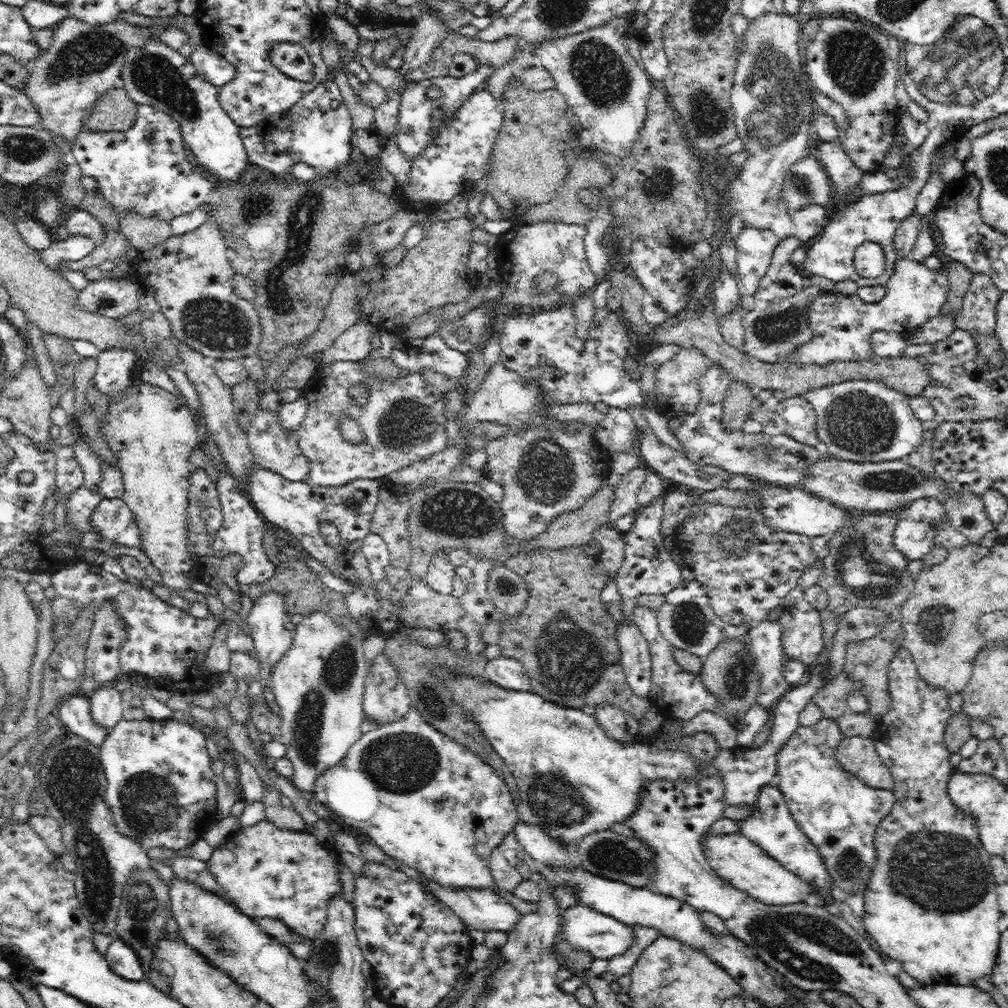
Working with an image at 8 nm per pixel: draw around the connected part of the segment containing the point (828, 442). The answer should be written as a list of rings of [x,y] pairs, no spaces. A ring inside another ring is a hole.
[[[850,380],[810,390],[806,399],[817,415],[818,439],[828,447],[830,457],[845,461],[880,462],[909,456],[924,444],[924,428],[914,415],[906,394],[885,386],[876,380]]]

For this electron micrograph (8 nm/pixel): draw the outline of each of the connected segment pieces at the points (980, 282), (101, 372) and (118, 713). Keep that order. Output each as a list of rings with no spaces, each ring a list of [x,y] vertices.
[[[974,274],[969,289],[962,302],[962,307],[959,312],[954,316],[954,325],[956,328],[966,330],[980,349],[980,355],[986,357],[986,361],[990,361],[992,365],[1002,371],[1003,358],[1006,356],[1003,348],[1000,346],[999,340],[995,336],[996,326],[996,306],[1000,300],[1001,290],[993,284],[992,279],[987,274]]]
[[[106,348],[99,350],[97,356],[98,368],[93,377],[94,387],[104,395],[110,396],[110,401],[124,397],[135,386],[132,382],[132,370],[137,354],[129,348]]]
[[[115,680],[102,684],[96,698],[89,701],[90,712],[95,724],[107,728],[108,732],[122,720],[122,704],[120,693],[115,687]]]

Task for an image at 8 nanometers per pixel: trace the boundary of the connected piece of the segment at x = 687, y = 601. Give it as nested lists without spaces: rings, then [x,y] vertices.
[[[684,579],[674,590],[665,594],[665,598],[665,602],[657,611],[657,621],[663,637],[671,642],[674,648],[690,652],[698,658],[708,657],[708,654],[722,642],[722,630],[726,624],[712,610],[705,586],[696,579]]]

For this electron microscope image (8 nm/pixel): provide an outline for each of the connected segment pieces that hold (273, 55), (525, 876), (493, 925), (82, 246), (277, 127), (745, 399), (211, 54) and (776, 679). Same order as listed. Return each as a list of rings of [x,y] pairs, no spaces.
[[[277,43],[270,48],[270,61],[290,78],[307,83],[314,76],[314,65],[305,48],[296,43]]]
[[[508,832],[499,846],[491,851],[490,869],[496,887],[514,892],[524,880],[535,879],[538,875],[535,857],[517,841],[513,832]]]
[[[421,874],[423,882],[434,892],[434,896],[448,905],[449,908],[464,922],[469,929],[488,931],[511,932],[521,920],[519,911],[515,906],[509,905],[496,892],[490,889],[452,889],[444,887]]]
[[[72,234],[62,241],[54,241],[48,248],[40,251],[40,259],[46,262],[48,267],[59,270],[60,261],[82,260],[95,249],[95,244],[90,237],[86,238],[81,234]]]
[[[332,76],[316,85],[287,111],[269,120],[265,119],[260,124],[254,124],[254,126],[240,126],[239,135],[243,140],[248,161],[254,162],[254,164],[258,164],[270,172],[276,172],[276,174],[291,172],[293,170],[292,165],[296,162],[304,162],[304,164],[312,167],[316,166],[316,168],[324,170],[324,173],[337,173],[340,168],[349,163],[354,145],[351,140],[353,136],[352,117],[348,113],[344,98]]]
[[[732,381],[724,398],[722,422],[726,431],[742,431],[744,422],[750,418],[756,398],[751,394],[752,387],[746,383]]]
[[[200,45],[187,55],[198,70],[198,74],[214,86],[224,86],[236,76],[236,67],[212,48]]]
[[[768,619],[754,622],[743,638],[761,676],[757,702],[771,709],[791,687],[782,674],[781,666],[786,662],[786,655],[779,622]]]

